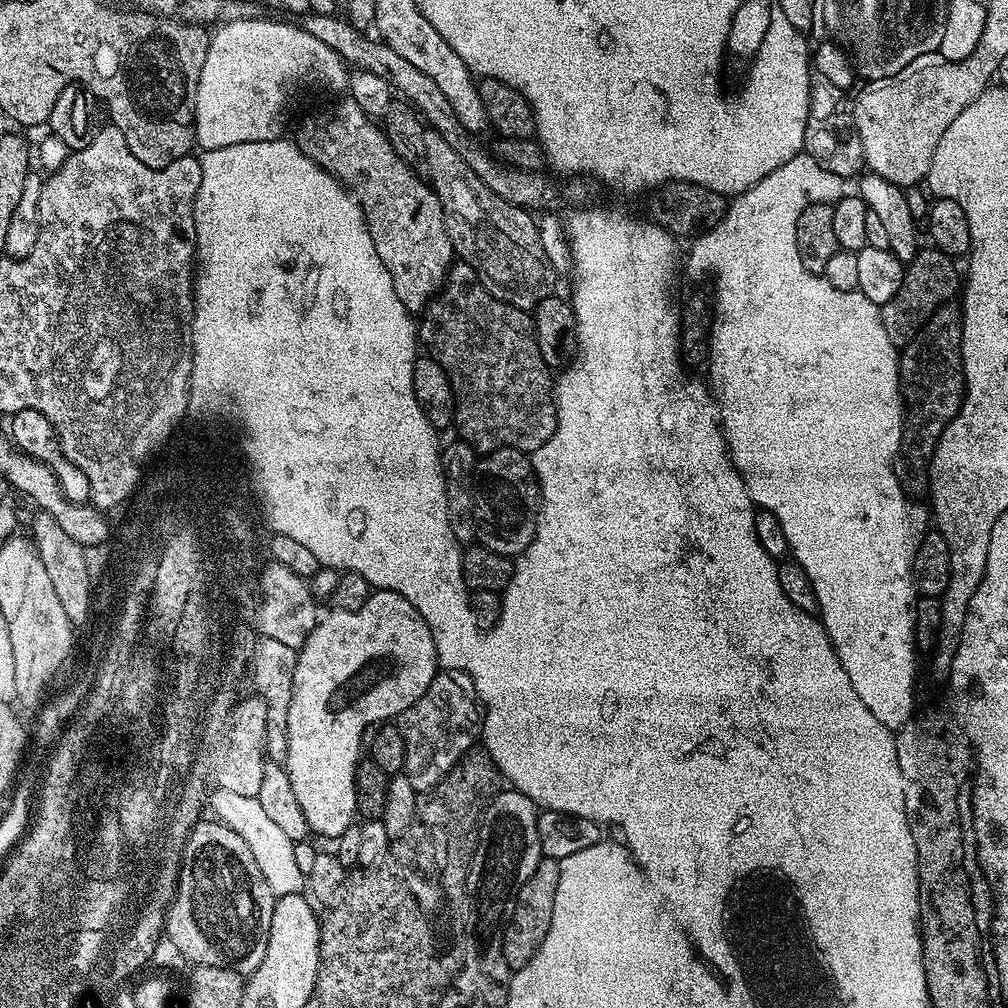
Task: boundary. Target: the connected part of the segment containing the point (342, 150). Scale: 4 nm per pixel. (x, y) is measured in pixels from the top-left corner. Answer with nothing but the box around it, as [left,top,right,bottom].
[294,98,454,314]

